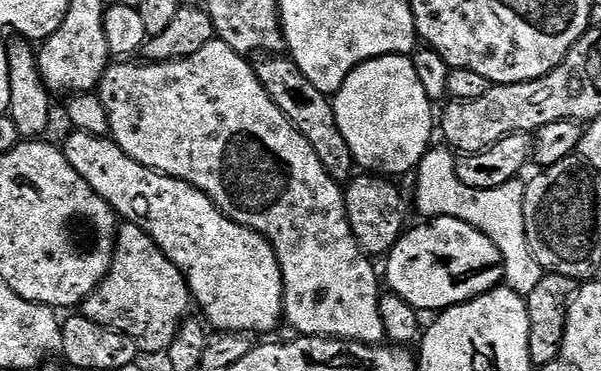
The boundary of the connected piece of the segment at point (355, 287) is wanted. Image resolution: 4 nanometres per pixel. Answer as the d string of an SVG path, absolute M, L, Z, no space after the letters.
M218 39L209 42L205 47L201 47L201 51L197 51L197 55L189 55L185 59L180 61L161 61L158 63L138 63L139 65L123 65L127 63L111 63L108 64L107 70L103 73L103 77L99 80L99 88L97 90L97 96L101 99L101 103L105 107L107 112L107 128L109 130L109 136L111 140L115 141L121 147L121 151L125 151L125 155L129 155L137 163L141 163L145 167L149 167L153 171L163 174L164 177L176 177L181 179L185 183L189 183L193 187L197 187L205 195L209 195L213 199L213 203L222 211L226 217L233 219L238 225L245 226L246 229L252 229L254 233L260 233L262 237L267 238L270 241L273 248L275 248L275 254L279 260L279 266L283 272L283 315L286 324L292 325L297 331L304 337L333 337L336 339L342 339L345 341L360 341L366 345L377 345L384 340L385 334L383 332L383 324L381 323L381 311L379 310L379 299L381 296L381 277L375 274L375 269L372 258L368 254L364 253L362 247L357 243L357 239L353 235L351 230L351 224L347 218L347 202L342 196L339 197L318 197L315 192L318 191L319 185L315 182L315 177L310 173L311 161L313 165L313 158L315 157L314 147L299 134L293 127L293 123L282 113L277 107L277 103L273 103L273 99L267 94L267 89L264 87L255 74L254 64L244 54L233 51L233 47L229 47L224 41Z

